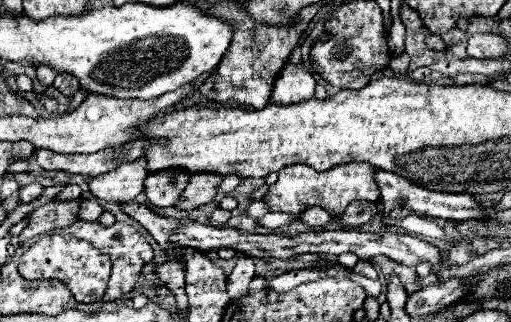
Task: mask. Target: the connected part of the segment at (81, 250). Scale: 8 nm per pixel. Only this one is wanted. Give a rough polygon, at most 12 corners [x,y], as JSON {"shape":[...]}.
{"shape":[[41,236],[19,258],[27,280],[57,278],[97,302],[111,260],[75,236]]}

